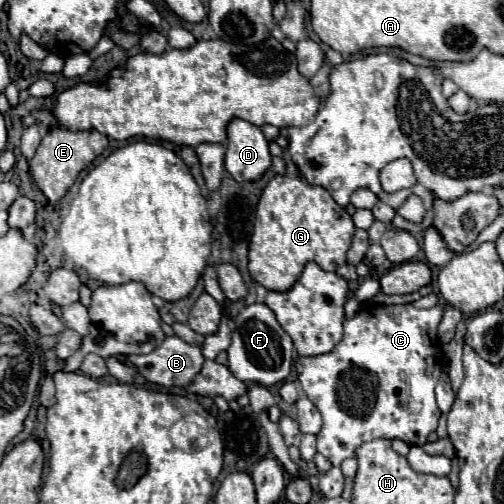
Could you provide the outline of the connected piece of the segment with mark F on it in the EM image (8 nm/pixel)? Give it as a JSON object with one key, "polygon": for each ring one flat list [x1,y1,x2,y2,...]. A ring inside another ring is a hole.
{"polygon":[[251,304,245,306,235,318,235,330,231,336,231,346,227,348,229,354,229,370,241,382,251,382,259,386,273,386,285,382,291,372,293,364,293,340,291,336,279,326,273,310,265,304]]}

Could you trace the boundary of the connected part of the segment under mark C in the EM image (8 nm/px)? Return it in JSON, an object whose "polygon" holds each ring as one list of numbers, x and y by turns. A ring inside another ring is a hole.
{"polygon":[[413,304,371,306,357,312,355,318,345,319,345,336,333,352,295,362,305,396,323,416,323,428,317,434,317,452,333,466,341,466,345,458,355,456,355,450,363,442,375,438,399,438,409,446,423,446,427,442,442,414,435,402,435,384,443,372,439,360,443,358,443,350,437,340,441,318,441,304,427,310],[357,372,371,376,371,388,359,390],[409,406,423,408,415,412]]}

